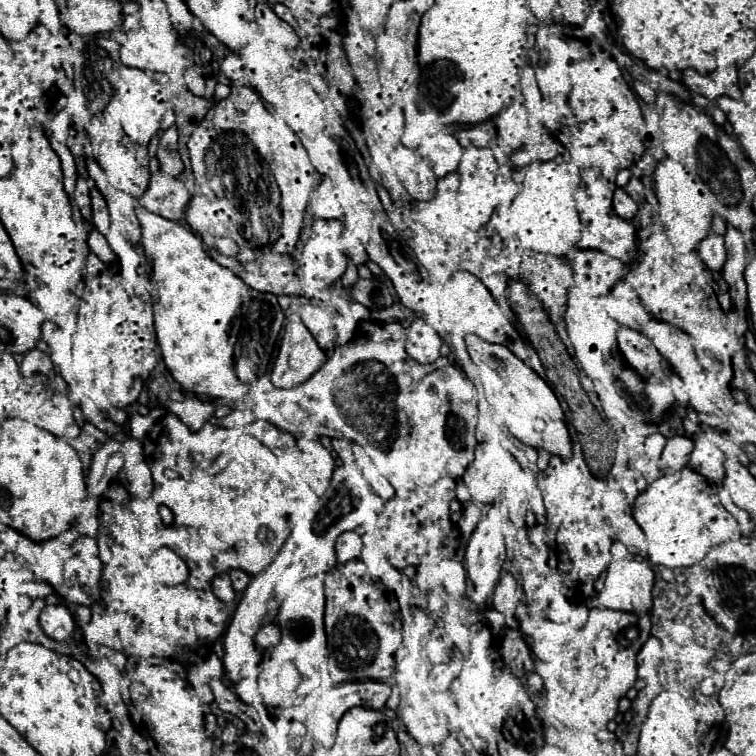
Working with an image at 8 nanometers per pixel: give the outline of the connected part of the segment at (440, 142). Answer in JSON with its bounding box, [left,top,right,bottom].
[417,132,463,176]

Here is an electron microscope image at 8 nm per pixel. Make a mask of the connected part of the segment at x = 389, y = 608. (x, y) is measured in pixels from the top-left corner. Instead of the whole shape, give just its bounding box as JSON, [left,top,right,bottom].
[325,560,405,680]

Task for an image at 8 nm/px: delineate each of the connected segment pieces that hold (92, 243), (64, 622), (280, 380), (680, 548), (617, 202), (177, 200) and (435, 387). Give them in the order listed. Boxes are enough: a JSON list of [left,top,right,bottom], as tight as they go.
[[87,230,113,262],[39,604,73,642],[273,314,325,388],[633,468,741,568],[613,188,635,220],[135,170,189,220],[407,366,479,484]]

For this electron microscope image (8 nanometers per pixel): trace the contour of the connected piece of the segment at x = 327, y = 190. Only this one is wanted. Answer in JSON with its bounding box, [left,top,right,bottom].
[311,180,343,220]

